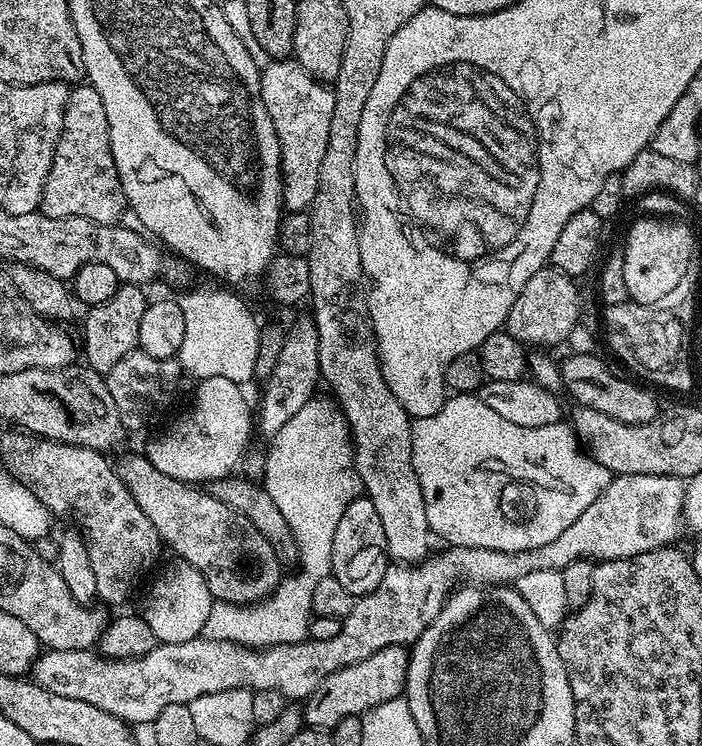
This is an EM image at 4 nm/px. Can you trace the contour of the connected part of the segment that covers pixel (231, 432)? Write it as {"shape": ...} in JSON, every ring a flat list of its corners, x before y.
{"shape":[[206,378,195,386,196,401,193,402,192,409,185,416,178,417,157,440,150,441,146,449,148,461,158,470,162,470,162,474,193,486,199,485,199,480,211,482,229,475,235,469,232,467,241,463,246,452,244,446,248,442,248,434,254,428,254,412,253,409,252,412,248,409,248,404,244,401,245,389,241,385,230,382,230,378]]}

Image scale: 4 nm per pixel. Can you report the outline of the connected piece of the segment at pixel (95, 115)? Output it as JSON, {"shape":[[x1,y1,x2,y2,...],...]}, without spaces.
{"shape":[[76,86,69,91,54,162,42,190,39,211,50,218,77,216,99,224,116,224,119,216,126,212,120,175,112,157,106,106,102,106,102,94,90,86]]}

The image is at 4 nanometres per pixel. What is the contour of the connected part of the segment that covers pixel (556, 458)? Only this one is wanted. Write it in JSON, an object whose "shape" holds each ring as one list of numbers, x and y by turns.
{"shape":[[452,394,444,401,444,405,433,416,419,417,412,426,412,465,414,474,418,476,418,486,422,488,422,498,426,506,426,522,437,537,440,536,452,546,462,548,485,548,486,550,502,550,503,552,525,552,538,546,546,546,546,542,554,542,558,534,574,522,598,499,610,483,610,473,606,466,600,464,582,447,582,441,567,423,561,422,550,426,527,428,514,426,514,422,506,422,490,406,486,406,483,398,476,394]]}

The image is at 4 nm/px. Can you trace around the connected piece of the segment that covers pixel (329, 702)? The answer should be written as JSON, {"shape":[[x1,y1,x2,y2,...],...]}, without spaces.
{"shape":[[386,646,386,650,378,650,370,654,370,658,362,658,362,662,354,662,334,674,330,674,316,687,313,695,309,696,303,705,304,723,307,727,321,730,331,730,338,722,347,716,363,717,374,706,387,700,397,699,405,691,408,682,408,660,410,652,404,646]]}

